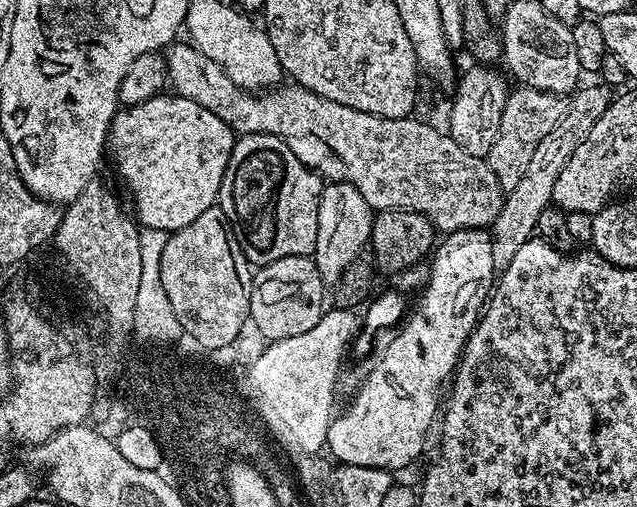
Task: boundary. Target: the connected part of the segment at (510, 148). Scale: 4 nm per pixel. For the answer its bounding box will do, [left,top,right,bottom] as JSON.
[487,85,569,193]

